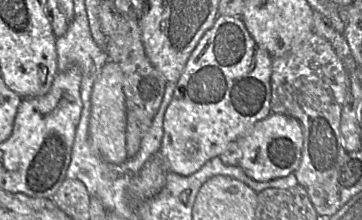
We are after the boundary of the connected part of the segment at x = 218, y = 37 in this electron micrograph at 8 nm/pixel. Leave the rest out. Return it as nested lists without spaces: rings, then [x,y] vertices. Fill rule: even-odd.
[[[219,16],[201,37],[175,83],[163,117],[159,152],[143,166],[129,188],[133,200],[145,201],[165,185],[167,172],[190,176],[257,122],[271,114],[272,56],[257,46],[240,16]]]

